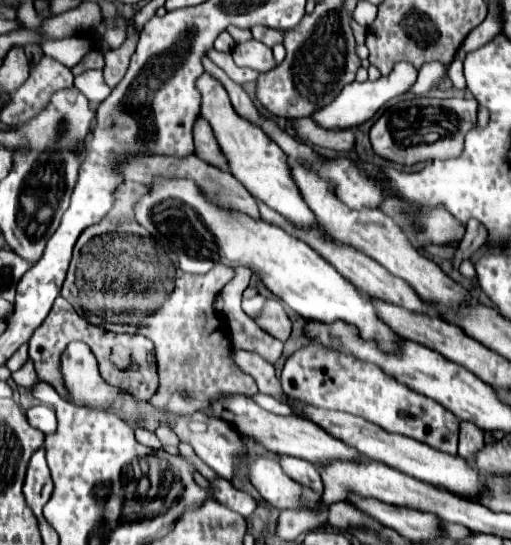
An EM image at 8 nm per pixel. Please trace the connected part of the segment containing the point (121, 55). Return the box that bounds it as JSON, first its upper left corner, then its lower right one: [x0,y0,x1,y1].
[103,21,137,87]

